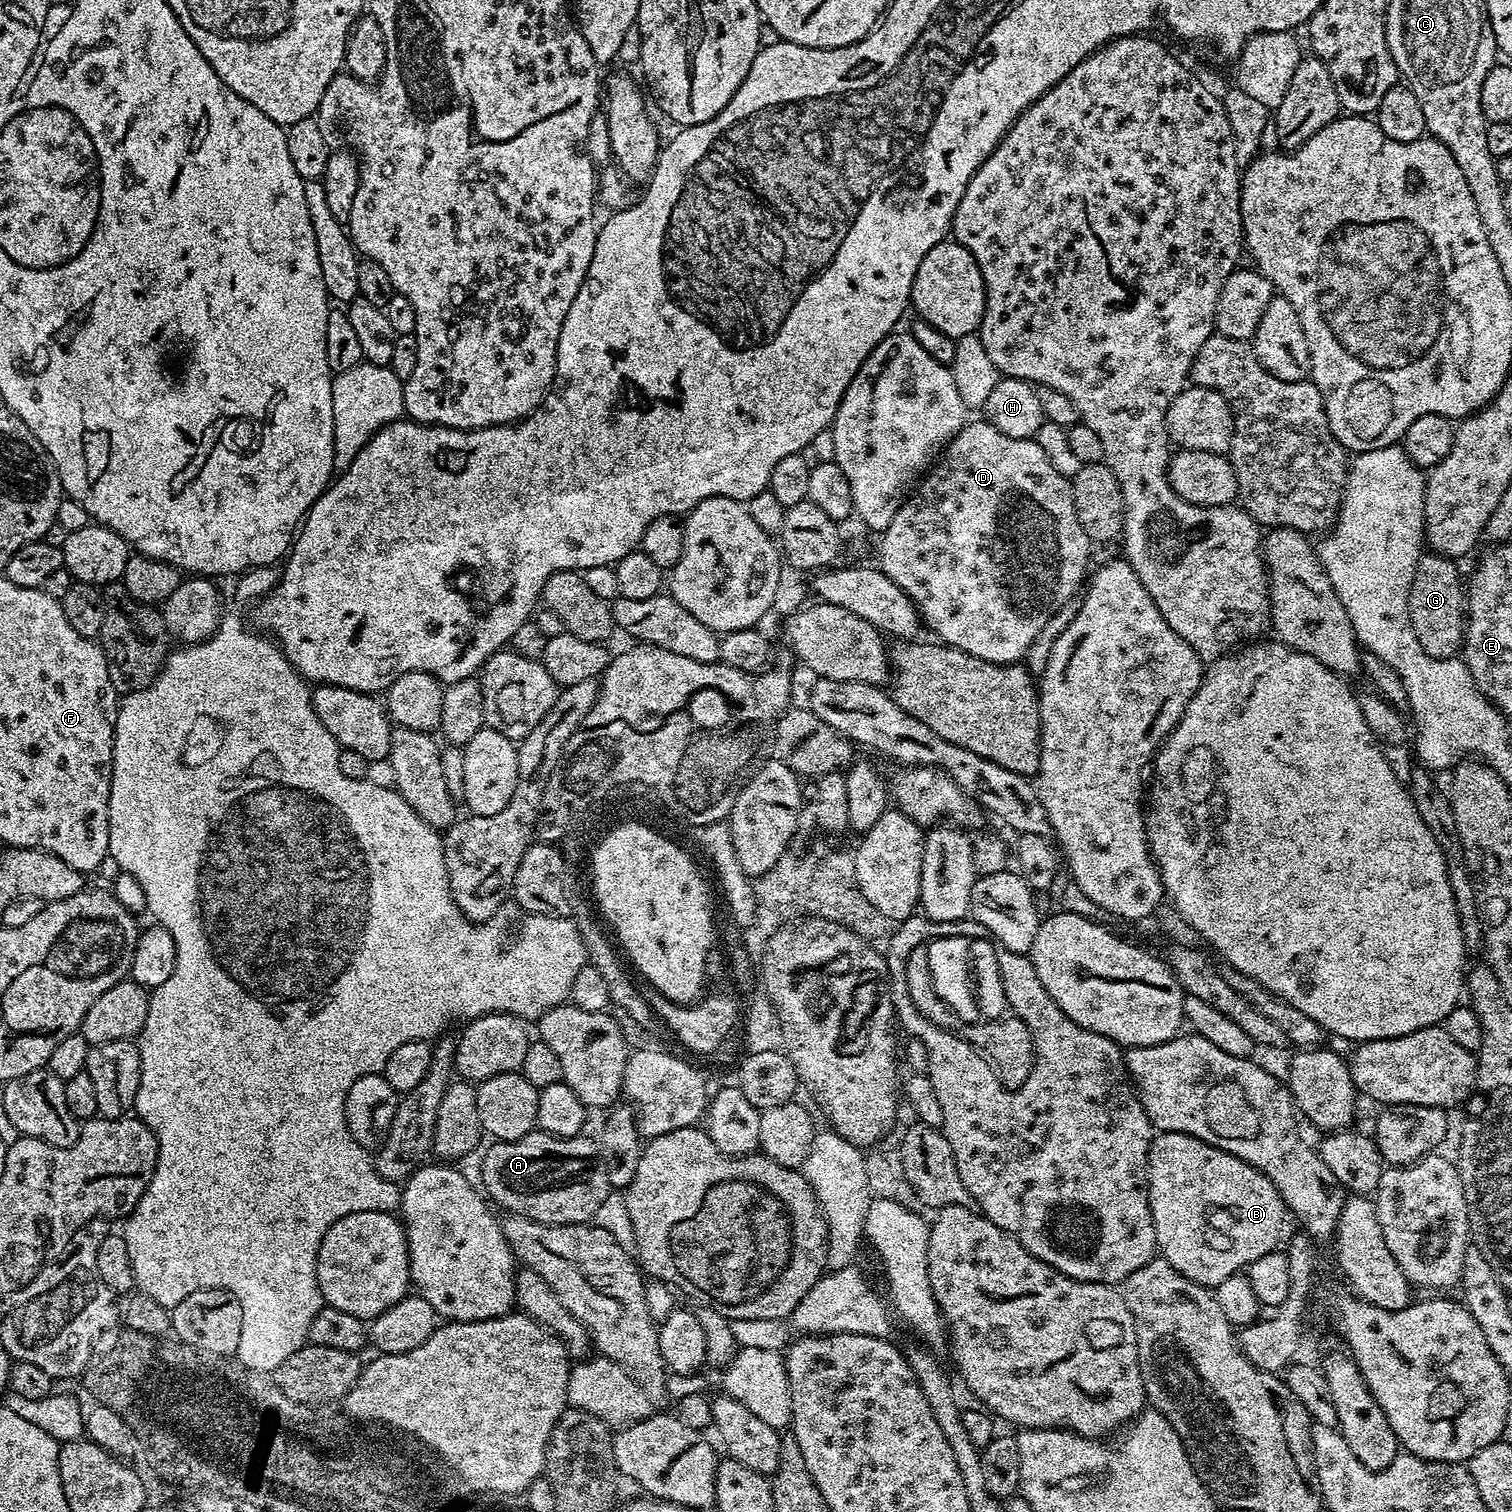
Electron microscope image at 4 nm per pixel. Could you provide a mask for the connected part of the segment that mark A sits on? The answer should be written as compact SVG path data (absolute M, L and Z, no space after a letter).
M533 1130L517 1140L489 1145L480 1160L479 1183L483 1195L505 1213L539 1224L586 1224L606 1202L610 1191L606 1162L599 1143L588 1136L552 1136Z

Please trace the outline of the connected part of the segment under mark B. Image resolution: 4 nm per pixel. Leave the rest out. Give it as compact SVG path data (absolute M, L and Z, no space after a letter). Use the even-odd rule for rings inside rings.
M1160 1132L1153 1135L1152 1145L1148 1151L1148 1205L1152 1211L1159 1255L1166 1262L1170 1262L1170 1266L1174 1266L1174 1270L1178 1270L1178 1274L1190 1278L1190 1282L1201 1284L1203 1288L1209 1290L1215 1290L1219 1284L1226 1282L1226 1278L1247 1269L1248 1265L1253 1264L1258 1258L1262 1258L1262 1254L1277 1251L1279 1244L1276 1243L1280 1240L1280 1231L1284 1228L1284 1216L1286 1217L1284 1199L1280 1197L1280 1191L1272 1185L1268 1176L1254 1166L1250 1166L1242 1158L1238 1158L1226 1150L1218 1150L1190 1134L1181 1132Z

